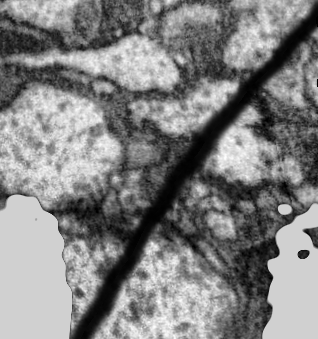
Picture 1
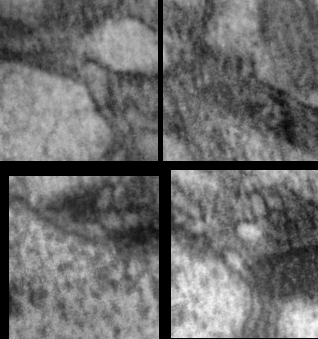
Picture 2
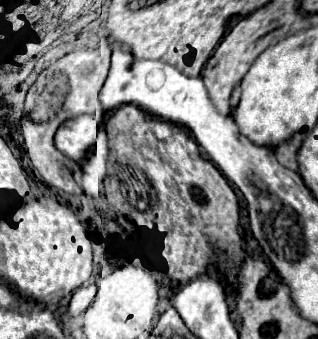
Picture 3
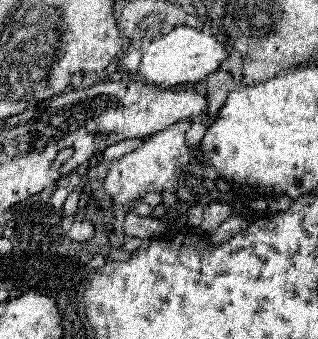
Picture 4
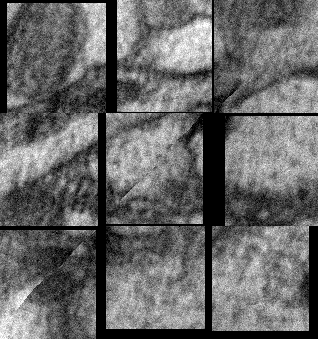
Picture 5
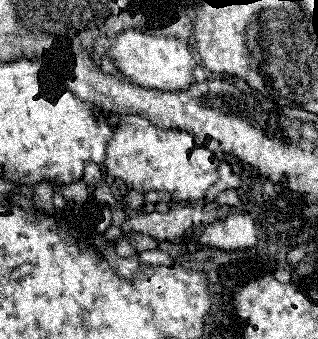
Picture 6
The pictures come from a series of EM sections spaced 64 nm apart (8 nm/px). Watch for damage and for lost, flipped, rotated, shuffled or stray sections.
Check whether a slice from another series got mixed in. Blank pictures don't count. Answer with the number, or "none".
3

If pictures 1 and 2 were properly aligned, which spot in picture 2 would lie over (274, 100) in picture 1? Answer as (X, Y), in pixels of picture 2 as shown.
(294, 101)

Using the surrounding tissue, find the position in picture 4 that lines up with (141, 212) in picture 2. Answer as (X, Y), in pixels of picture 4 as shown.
(185, 206)

